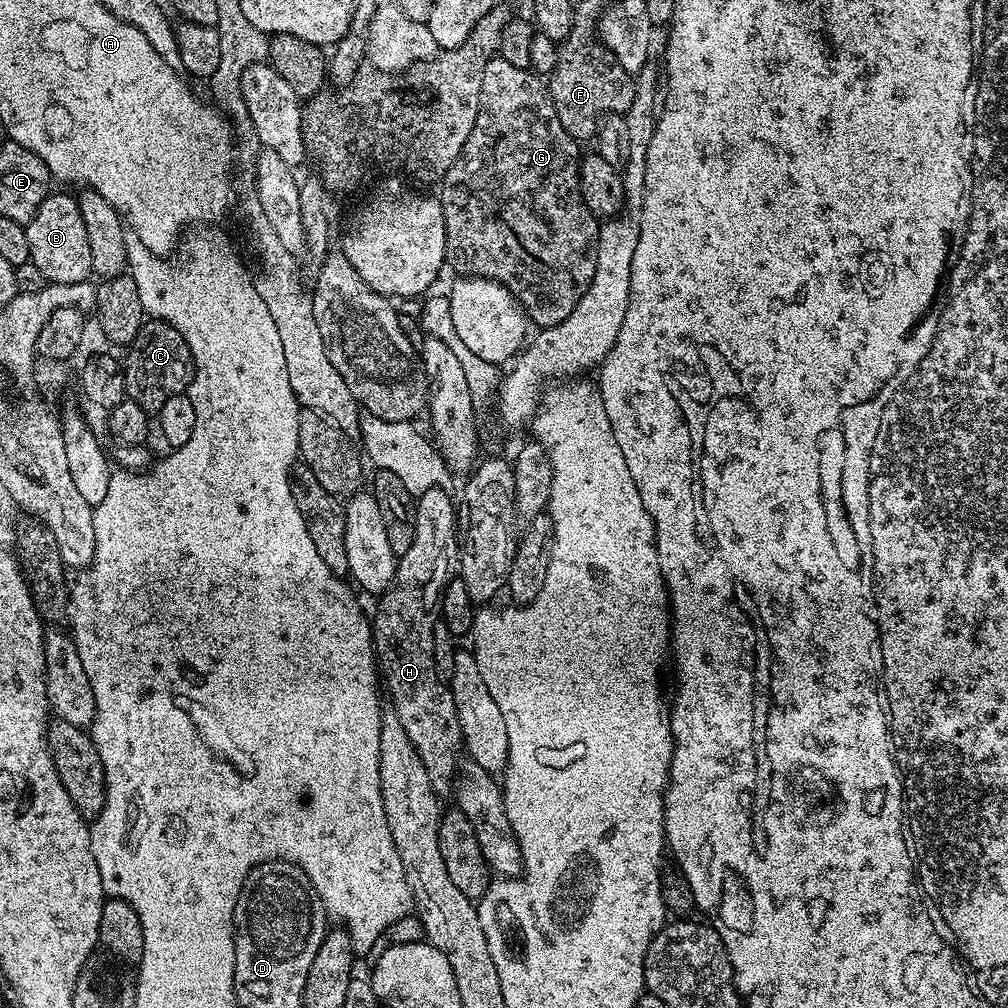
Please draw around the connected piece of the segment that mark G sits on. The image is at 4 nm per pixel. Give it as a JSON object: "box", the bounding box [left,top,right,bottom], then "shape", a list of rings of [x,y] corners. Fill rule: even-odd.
{"box":[438,58,600,329],"shape":[[[490,58],[479,76],[482,78],[480,109],[474,118],[470,138],[466,138],[458,158],[452,163],[450,170],[444,175],[438,187],[446,222],[446,260],[449,265],[453,264],[457,268],[457,273],[466,276],[481,276],[487,280],[498,282],[503,288],[510,290],[512,297],[519,302],[529,321],[537,329],[549,328],[562,323],[570,314],[570,310],[574,310],[578,298],[582,294],[586,294],[586,290],[594,278],[594,266],[598,258],[600,224],[598,217],[586,206],[584,195],[580,189],[580,166],[577,163],[578,155],[576,156],[578,144],[562,126],[552,105],[552,97],[548,94],[545,81],[537,73],[528,68],[510,66],[510,62],[499,58]]]}

